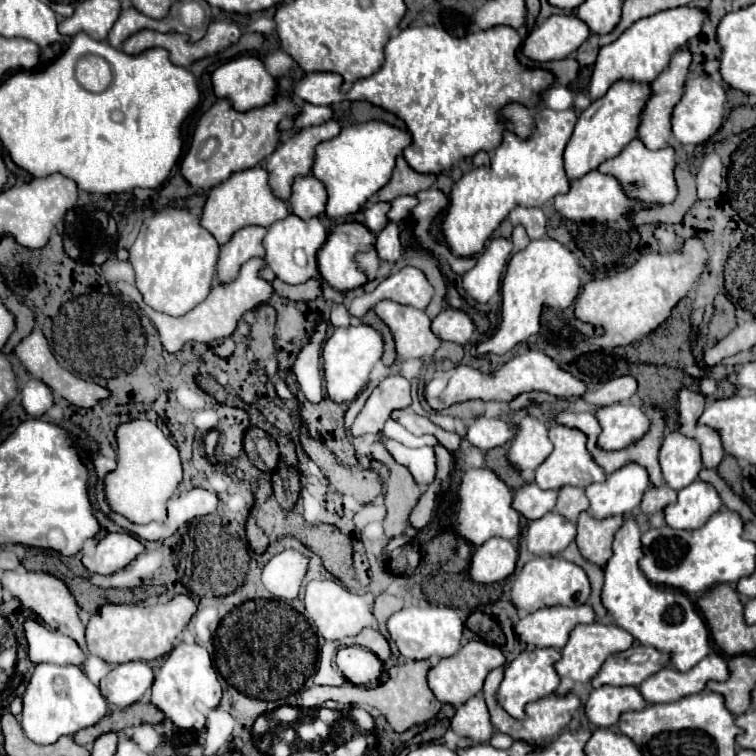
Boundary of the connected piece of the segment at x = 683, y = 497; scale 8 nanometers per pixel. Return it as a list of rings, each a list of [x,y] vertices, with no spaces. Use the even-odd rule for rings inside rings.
[[[695,480],[691,486],[679,490],[679,498],[675,504],[667,506],[665,510],[665,522],[671,528],[681,530],[695,530],[711,518],[721,508],[721,498],[717,490],[703,482]]]

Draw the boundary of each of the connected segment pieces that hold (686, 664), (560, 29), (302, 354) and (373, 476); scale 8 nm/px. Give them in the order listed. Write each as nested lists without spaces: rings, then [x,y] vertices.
[[[629,516],[615,534],[613,556],[605,566],[605,586],[601,600],[623,630],[627,630],[643,646],[671,652],[671,666],[679,672],[687,672],[711,652],[709,628],[685,594],[675,590],[657,590],[649,584],[639,568],[639,560],[643,556],[639,522],[635,516]]]
[[[555,14],[527,36],[523,54],[535,62],[561,60],[577,52],[589,34],[589,26],[577,16]]]
[[[321,318],[307,344],[299,350],[295,366],[293,366],[293,374],[297,376],[297,382],[301,386],[301,392],[305,394],[305,398],[309,402],[321,402],[323,394],[323,380],[321,380],[321,368],[319,368],[319,358],[321,358],[321,344],[325,340],[325,332],[327,332],[327,322]]]
[[[301,432],[301,444],[305,454],[321,468],[325,478],[347,496],[353,496],[357,502],[367,504],[373,502],[381,492],[383,486],[379,482],[379,474],[373,470],[359,470],[353,472],[337,462],[333,452],[319,440],[311,438],[307,432]]]

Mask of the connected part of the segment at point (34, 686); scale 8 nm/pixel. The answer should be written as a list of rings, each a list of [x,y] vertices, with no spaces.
[[[37,664],[23,694],[21,726],[35,744],[55,744],[61,736],[75,736],[81,728],[95,726],[107,714],[107,700],[79,666]]]

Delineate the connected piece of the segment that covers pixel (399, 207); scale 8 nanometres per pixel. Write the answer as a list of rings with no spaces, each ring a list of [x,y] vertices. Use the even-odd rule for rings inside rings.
[[[399,196],[391,202],[391,210],[387,214],[387,218],[395,224],[399,224],[401,220],[405,220],[409,216],[409,212],[419,204],[417,196]]]

